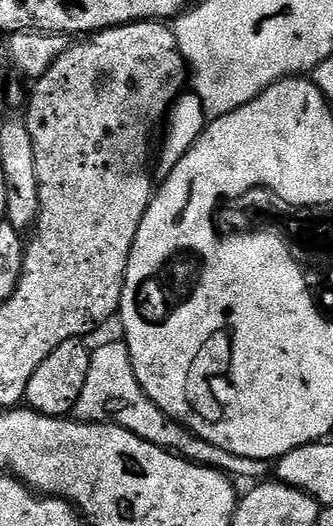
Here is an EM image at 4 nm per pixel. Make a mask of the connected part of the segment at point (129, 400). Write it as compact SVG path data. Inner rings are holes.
M121 341L120 343L111 343L109 345L105 345L104 347L100 347L99 349L93 350L90 354L90 366L88 367L88 380L84 382L84 391L80 391L80 399L76 403L76 407L74 408L73 416L77 418L79 421L92 421L95 423L106 423L113 422L113 424L119 425L120 427L124 427L128 431L132 431L133 433L139 435L154 435L150 433L171 433L174 436L174 445L173 448L176 450L179 457L185 457L187 461L195 461L197 465L206 465L209 469L220 469L223 473L226 474L227 477L231 479L239 479L238 477L243 477L244 480L253 482L255 479L266 479L271 476L272 473L272 465L271 462L261 461L260 459L244 459L244 455L232 455L232 451L224 451L220 447L212 447L212 443L208 443L204 439L200 439L197 435L192 432L191 429L184 429L178 422L173 421L171 417L168 416L164 411L160 411L160 407L156 407L156 403L152 403L152 399L148 399L148 395L144 391L144 387L140 387L140 383L136 379L136 371L132 367L132 359L130 358L130 348L126 346L125 341Z

